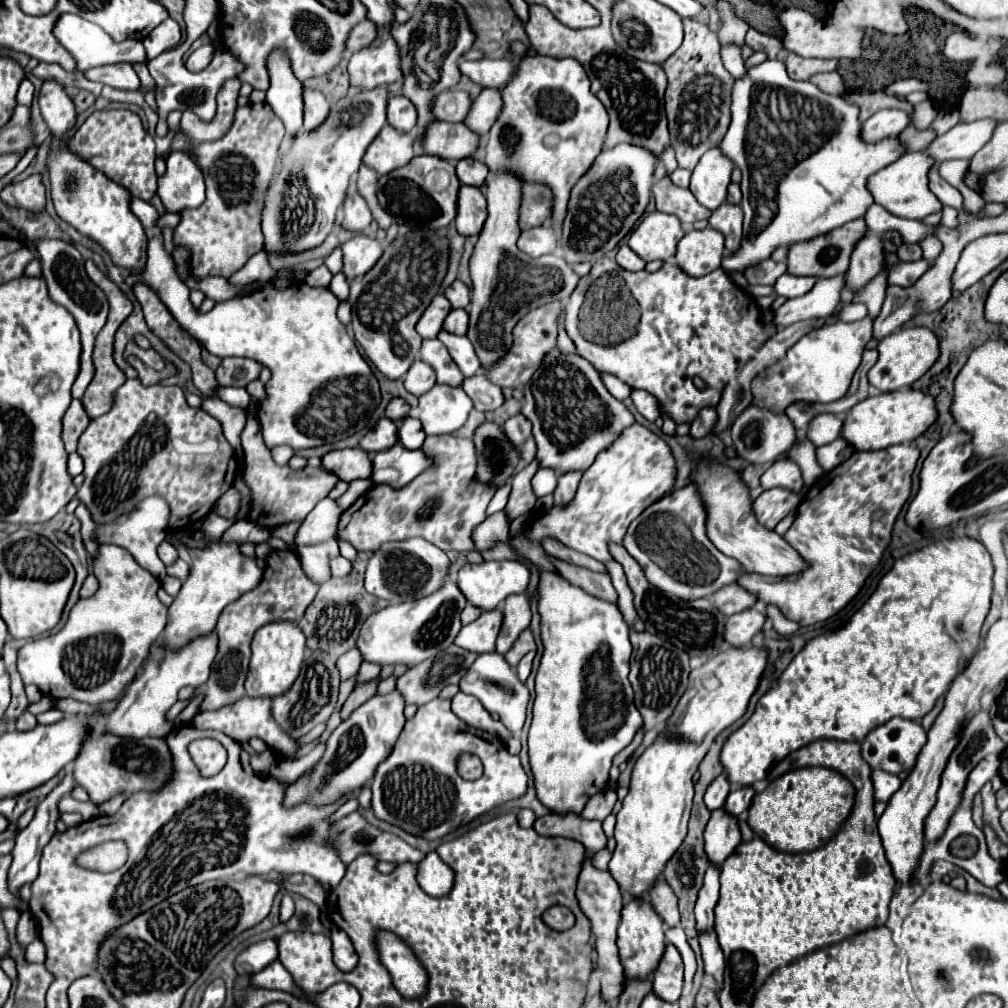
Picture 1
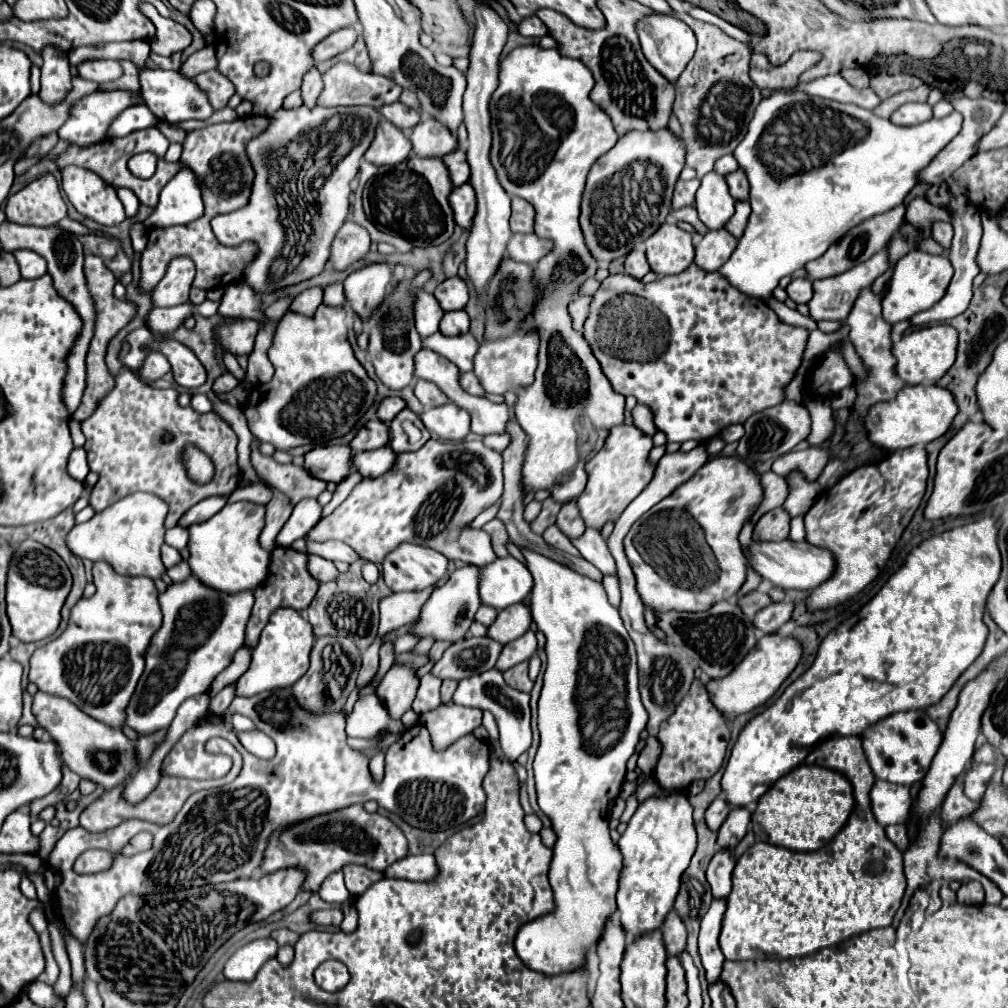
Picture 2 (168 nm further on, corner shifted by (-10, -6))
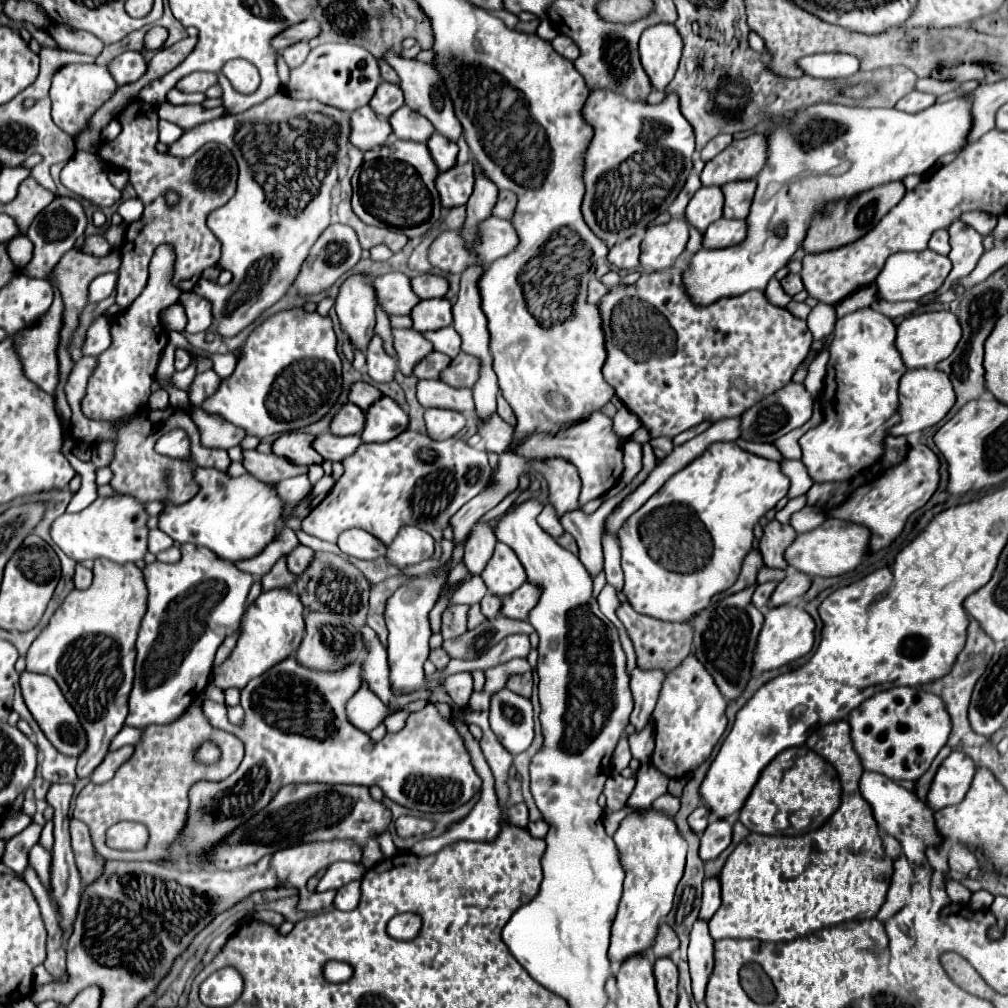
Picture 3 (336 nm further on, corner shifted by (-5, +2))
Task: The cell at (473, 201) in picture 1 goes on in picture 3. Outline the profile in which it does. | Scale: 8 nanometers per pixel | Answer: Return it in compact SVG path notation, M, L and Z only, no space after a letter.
M453 165L453 169L447 169L439 173L435 179L435 187L439 191L439 199L443 207L459 207L465 205L473 193L473 165Z

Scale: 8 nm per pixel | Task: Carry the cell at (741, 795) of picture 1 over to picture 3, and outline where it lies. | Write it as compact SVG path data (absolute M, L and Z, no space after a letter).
M711 819L707 829L701 835L701 847L699 857L703 861L711 861L719 857L723 849L727 849L731 843L731 825L723 819Z

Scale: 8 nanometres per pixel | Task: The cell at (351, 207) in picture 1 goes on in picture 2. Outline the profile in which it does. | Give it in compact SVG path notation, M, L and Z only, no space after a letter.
M348 219L340 227L340 231L332 243L330 265L334 269L346 269L352 261L362 259L368 249L370 249L370 233L356 221Z

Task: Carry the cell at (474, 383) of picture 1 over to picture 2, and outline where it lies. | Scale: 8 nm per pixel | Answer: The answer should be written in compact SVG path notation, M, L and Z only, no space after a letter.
M462 373L460 375L460 385L462 385L462 389L466 393L484 397L484 389L480 389L480 381L476 381L476 375L474 373Z

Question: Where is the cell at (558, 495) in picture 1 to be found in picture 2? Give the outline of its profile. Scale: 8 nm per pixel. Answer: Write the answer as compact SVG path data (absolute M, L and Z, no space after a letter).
M576 500L568 501L562 505L558 519L556 519L556 525L568 537L580 537L584 533L586 527L584 527L584 521L582 521L580 511L578 511Z

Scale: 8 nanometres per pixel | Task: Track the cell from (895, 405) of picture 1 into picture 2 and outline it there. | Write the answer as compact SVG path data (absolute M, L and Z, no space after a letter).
M928 385L928 387L904 387L896 395L896 401L884 401L880 405L872 405L868 409L868 417L864 417L864 427L868 433L868 439L888 451L906 449L914 445L926 445L938 437L942 437L948 427L952 425L952 419L956 417L958 407L954 403L954 397L948 389Z

